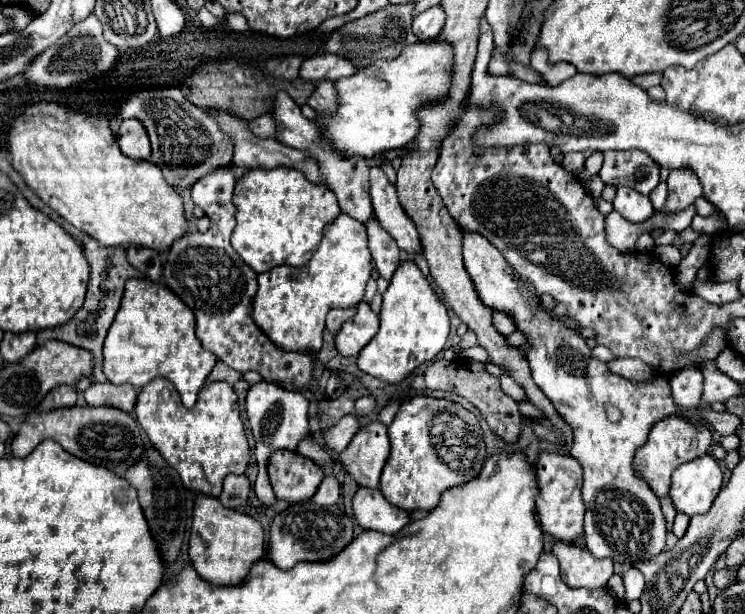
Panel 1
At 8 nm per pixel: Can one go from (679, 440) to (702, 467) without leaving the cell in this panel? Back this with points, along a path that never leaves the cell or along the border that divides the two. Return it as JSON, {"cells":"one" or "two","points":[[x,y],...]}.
{"cells":"two","points":[[667,496],[669,488],[671,487],[672,473],[680,465],[683,465],[684,463],[693,461],[694,459],[701,457],[702,455],[710,453]]}

